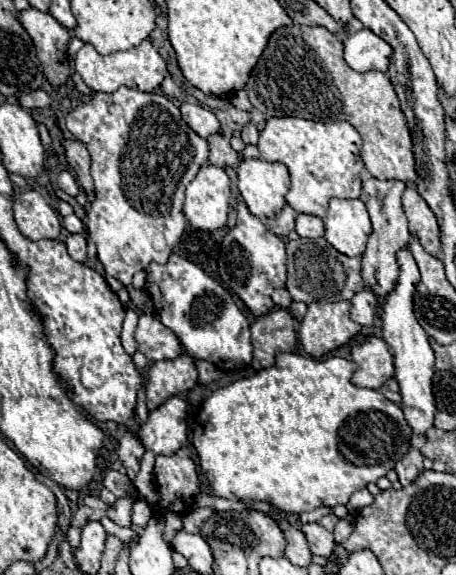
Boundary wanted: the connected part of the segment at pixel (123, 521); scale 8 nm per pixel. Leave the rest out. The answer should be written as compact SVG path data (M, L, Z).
M124 497L124 499L118 499L116 505L110 507L108 511L108 517L116 523L116 525L122 525L122 527L130 527L130 513L132 513L132 503L134 499L132 497Z

